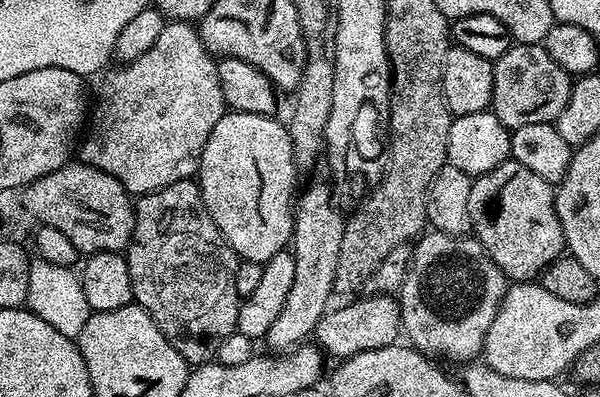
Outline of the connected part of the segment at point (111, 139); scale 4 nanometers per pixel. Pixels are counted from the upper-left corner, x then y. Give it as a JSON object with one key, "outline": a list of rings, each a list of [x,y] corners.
{"outline":[[[164,22],[161,37],[157,37],[145,53],[110,71],[102,76],[99,100],[89,111],[89,126],[81,143],[82,162],[121,181],[123,188],[135,197],[165,189],[165,185],[173,185],[173,181],[192,178],[199,170],[201,153],[205,141],[209,141],[209,133],[213,133],[213,125],[217,125],[225,113],[219,64],[201,41],[198,26],[194,22]]]}

